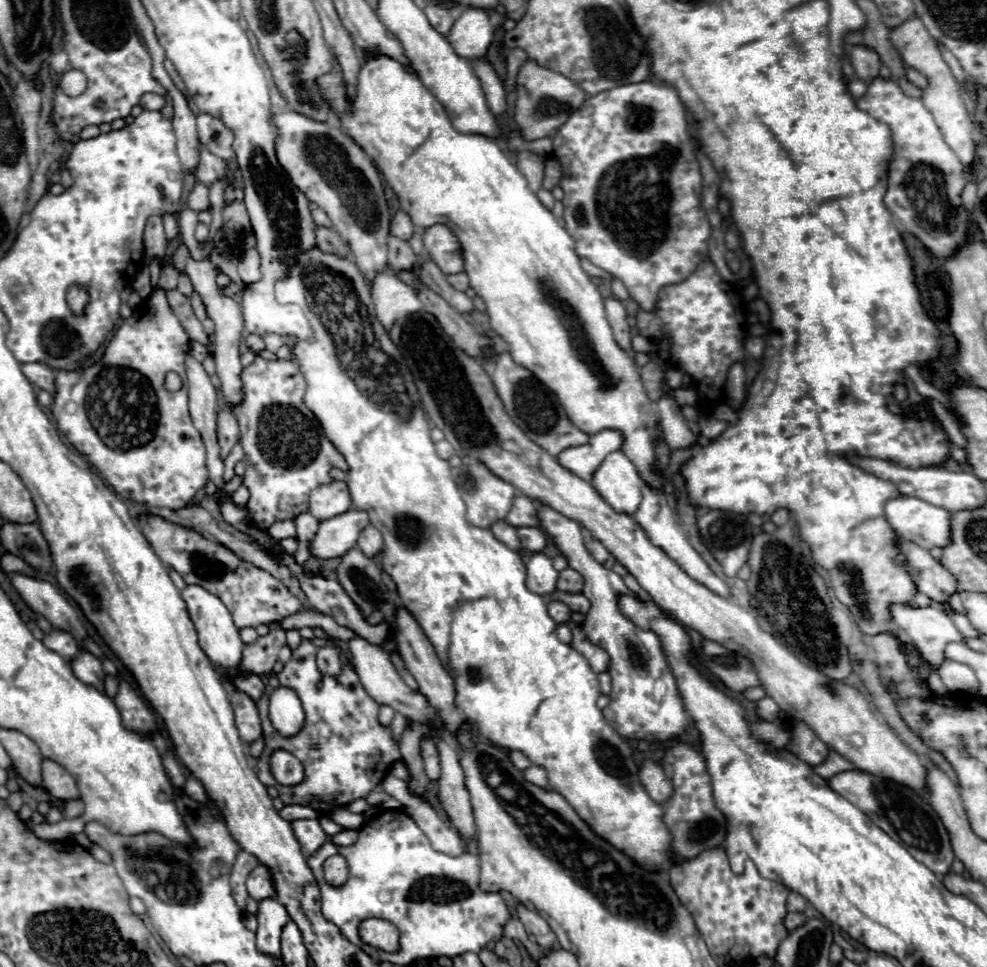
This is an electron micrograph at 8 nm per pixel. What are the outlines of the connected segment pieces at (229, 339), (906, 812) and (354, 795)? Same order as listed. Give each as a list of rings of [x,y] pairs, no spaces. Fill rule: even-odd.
[[[178,245],[172,253],[172,265],[176,267],[178,273],[188,275],[192,281],[194,291],[202,297],[208,317],[214,321],[216,325],[216,333],[214,333],[214,345],[212,345],[212,353],[214,353],[214,361],[216,361],[216,375],[220,377],[220,395],[222,401],[228,409],[234,409],[242,403],[244,399],[244,391],[242,391],[242,365],[240,365],[240,335],[242,335],[242,311],[238,307],[238,303],[230,297],[226,297],[222,293],[222,289],[216,283],[216,277],[220,275],[220,267],[214,265],[210,259],[202,259],[202,261],[194,261],[194,257],[190,255],[190,249],[186,245]]]
[[[842,771],[828,779],[828,787],[836,793],[840,793],[844,799],[848,799],[852,805],[856,805],[860,811],[868,813],[868,817],[884,831],[888,833],[894,841],[904,845],[908,853],[924,863],[928,869],[932,869],[936,875],[946,875],[950,871],[950,865],[954,861],[954,853],[950,847],[948,831],[944,829],[942,821],[938,821],[938,815],[932,811],[928,801],[920,793],[906,785],[900,785],[900,795],[898,795],[898,783],[890,781],[886,777],[878,777],[866,771]]]
[[[312,637],[302,639],[302,643],[294,649],[292,659],[284,665],[284,671],[278,675],[270,675],[266,683],[264,697],[260,701],[260,717],[264,727],[266,747],[256,763],[256,775],[266,787],[276,787],[284,805],[308,805],[318,815],[330,815],[336,807],[344,807],[360,797],[366,797],[390,771],[396,761],[402,761],[400,747],[392,737],[392,729],[378,721],[380,705],[364,691],[354,673],[348,657],[342,655],[344,669],[338,677],[322,675],[316,667],[316,651],[328,645],[328,639]],[[278,685],[286,685],[296,689],[304,707],[306,707],[306,725],[304,729],[292,737],[292,741],[282,741],[282,737],[274,731],[268,721],[266,697]],[[278,749],[284,749],[300,759],[304,765],[304,781],[298,785],[280,785],[270,769],[270,755]]]

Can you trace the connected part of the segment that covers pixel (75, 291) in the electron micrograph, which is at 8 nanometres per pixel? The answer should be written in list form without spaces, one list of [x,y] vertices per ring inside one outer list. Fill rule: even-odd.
[[[72,285],[66,293],[66,301],[74,311],[74,315],[84,315],[84,309],[88,303],[88,291],[82,285]]]

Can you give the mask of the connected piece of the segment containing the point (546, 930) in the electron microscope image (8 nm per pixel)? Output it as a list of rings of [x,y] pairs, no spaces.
[[[518,903],[518,905],[516,905],[516,915],[518,915],[518,919],[524,923],[526,933],[528,933],[542,949],[548,951],[548,949],[554,949],[554,947],[558,945],[556,935],[552,933],[552,929],[548,927],[548,923],[546,923],[538,913],[526,909],[522,903]]]

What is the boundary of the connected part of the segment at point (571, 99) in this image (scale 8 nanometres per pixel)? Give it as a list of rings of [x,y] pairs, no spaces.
[[[528,61],[520,73],[518,73],[518,99],[516,99],[516,111],[514,111],[514,121],[526,141],[536,141],[548,137],[552,131],[556,131],[564,121],[568,121],[570,113],[578,109],[586,99],[584,89],[574,83],[572,79],[544,69],[536,65],[534,61]]]

